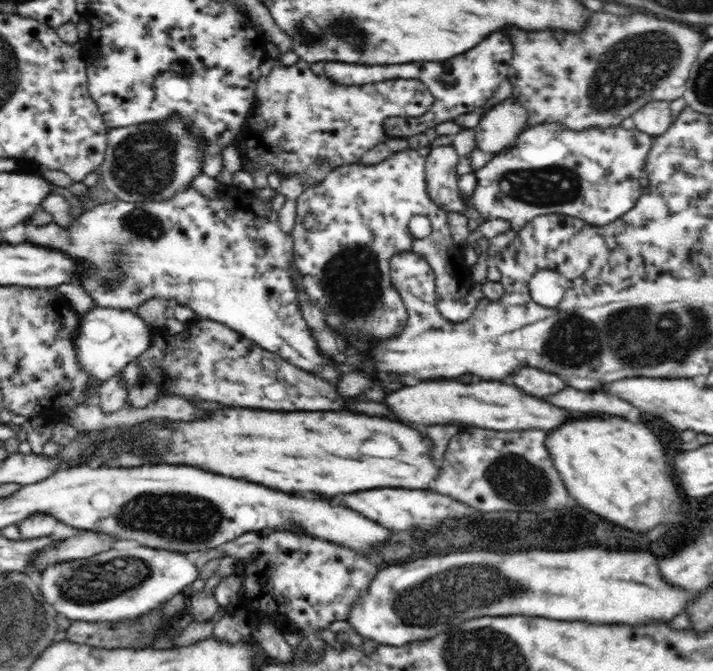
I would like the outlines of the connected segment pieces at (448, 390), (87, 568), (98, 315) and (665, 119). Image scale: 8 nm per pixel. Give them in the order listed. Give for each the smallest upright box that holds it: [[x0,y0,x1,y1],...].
[[384,380,575,434],[40,546,199,622],[73,306,154,382],[632,100,673,138]]

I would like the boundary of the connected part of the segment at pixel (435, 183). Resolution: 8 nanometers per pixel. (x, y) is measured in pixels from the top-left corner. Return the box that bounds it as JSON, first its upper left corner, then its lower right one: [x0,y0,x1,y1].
[426,146,477,221]

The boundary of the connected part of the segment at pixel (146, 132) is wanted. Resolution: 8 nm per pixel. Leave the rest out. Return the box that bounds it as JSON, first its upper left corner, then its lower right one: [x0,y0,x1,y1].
[99,114,204,202]

